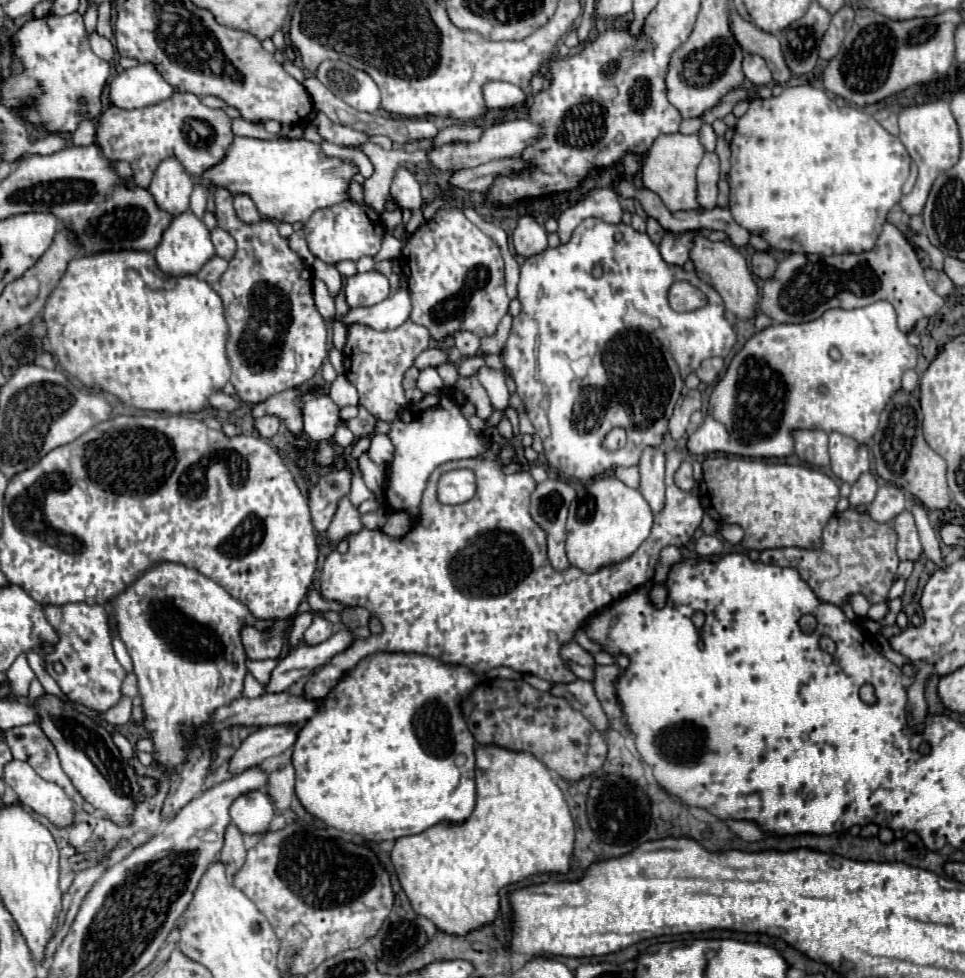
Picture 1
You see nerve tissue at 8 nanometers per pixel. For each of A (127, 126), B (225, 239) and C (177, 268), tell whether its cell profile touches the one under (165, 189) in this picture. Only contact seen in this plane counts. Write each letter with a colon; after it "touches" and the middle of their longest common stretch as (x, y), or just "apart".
A: touches (177, 160)
B: apart
C: touches (181, 213)

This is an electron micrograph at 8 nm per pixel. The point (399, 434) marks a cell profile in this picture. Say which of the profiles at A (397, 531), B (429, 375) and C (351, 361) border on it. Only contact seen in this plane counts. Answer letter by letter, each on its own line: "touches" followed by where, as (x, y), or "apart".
A: touches (399, 512)
B: touches (435, 393)
C: touches (398, 414)

